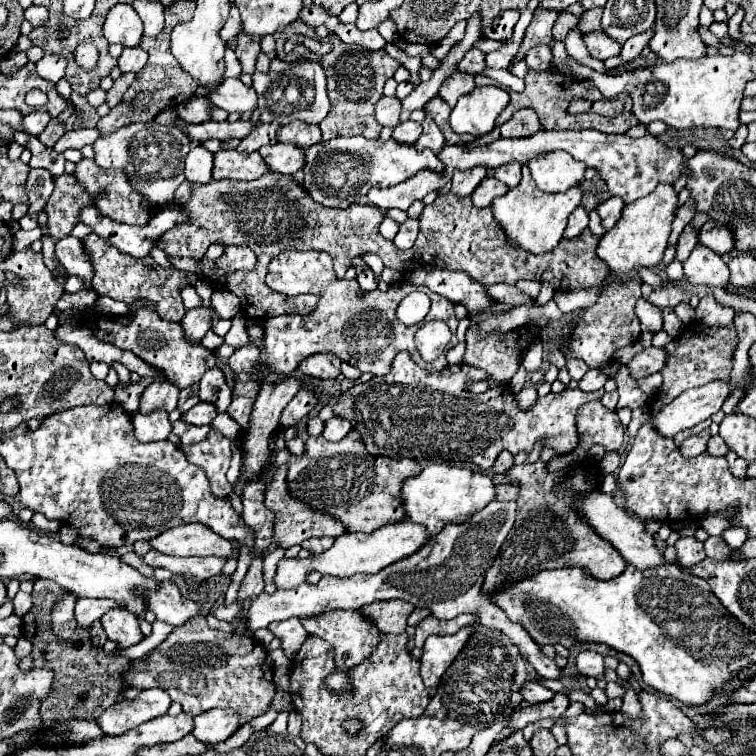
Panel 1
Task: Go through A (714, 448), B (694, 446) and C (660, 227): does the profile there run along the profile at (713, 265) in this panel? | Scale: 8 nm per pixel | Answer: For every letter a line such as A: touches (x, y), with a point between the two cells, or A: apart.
A: apart
B: apart
C: apart

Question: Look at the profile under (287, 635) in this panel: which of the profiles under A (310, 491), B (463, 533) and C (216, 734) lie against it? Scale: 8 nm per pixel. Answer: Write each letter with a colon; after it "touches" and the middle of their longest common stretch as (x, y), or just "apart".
A: apart
B: touches (283, 620)
C: apart

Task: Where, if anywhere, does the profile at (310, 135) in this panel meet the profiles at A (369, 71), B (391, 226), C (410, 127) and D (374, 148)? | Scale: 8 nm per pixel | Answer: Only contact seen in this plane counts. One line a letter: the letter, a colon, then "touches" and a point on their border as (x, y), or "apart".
A: touches (321, 133)
B: apart
C: apart
D: touches (313, 144)

